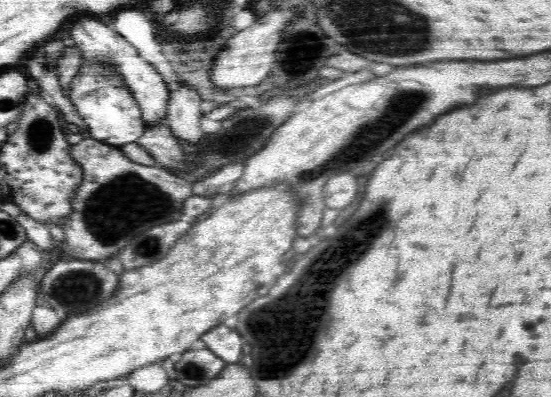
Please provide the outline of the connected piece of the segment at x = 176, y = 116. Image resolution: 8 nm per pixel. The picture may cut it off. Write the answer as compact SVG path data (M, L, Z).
M185 82L176 88L169 88L169 91L165 124L171 128L176 138L180 137L191 145L197 145L204 134L199 126L203 116L199 92Z

